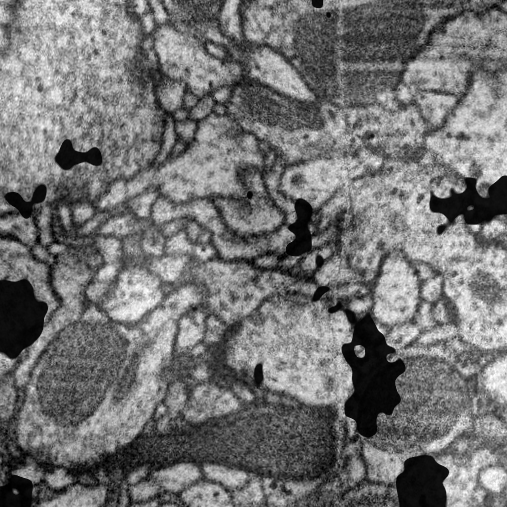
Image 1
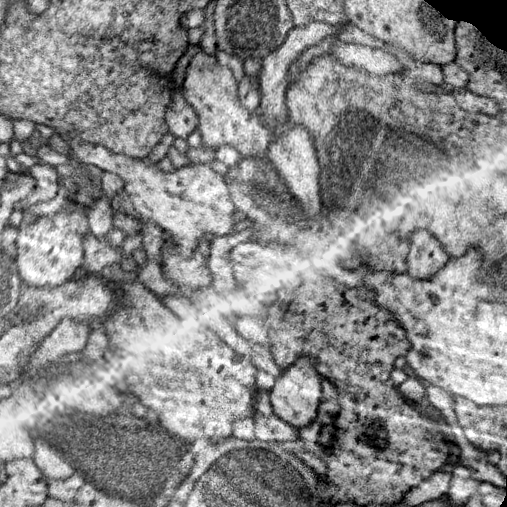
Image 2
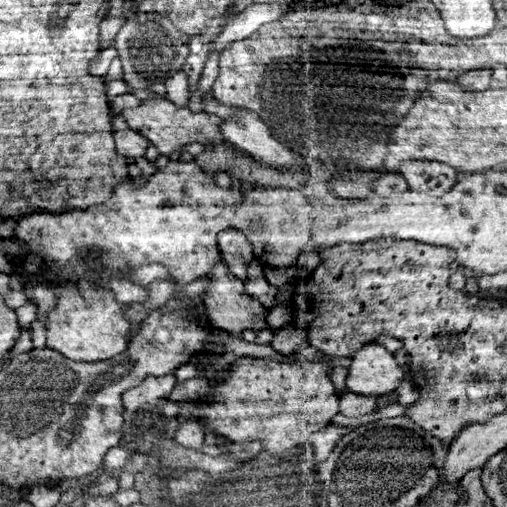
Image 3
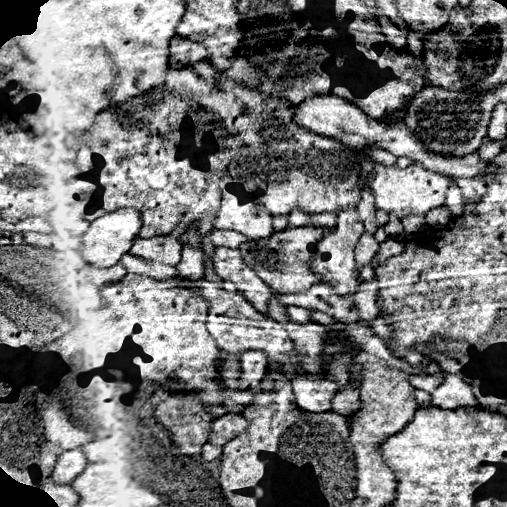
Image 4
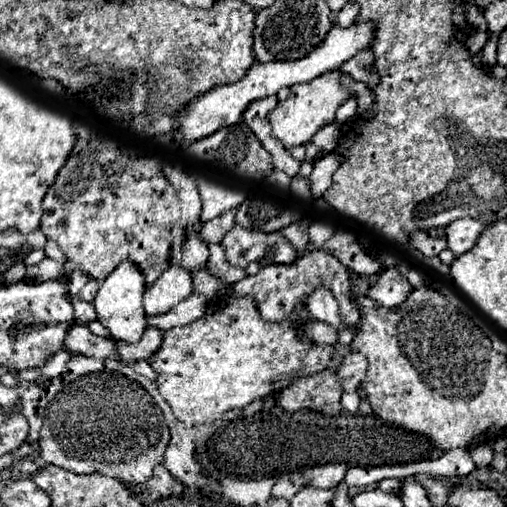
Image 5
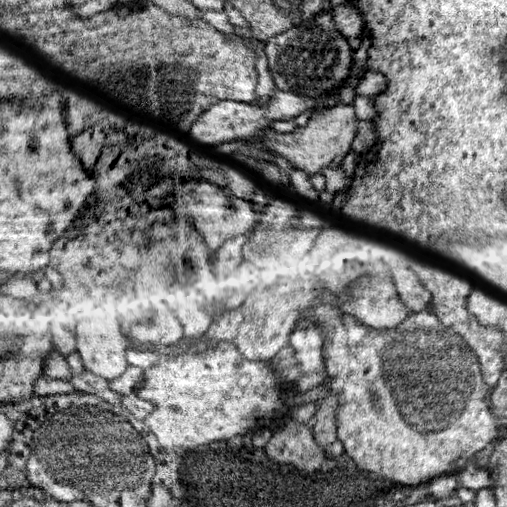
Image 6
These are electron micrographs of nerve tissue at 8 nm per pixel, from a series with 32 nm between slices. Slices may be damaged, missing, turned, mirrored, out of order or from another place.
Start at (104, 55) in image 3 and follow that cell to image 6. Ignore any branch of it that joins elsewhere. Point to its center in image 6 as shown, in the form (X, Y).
(373, 86)

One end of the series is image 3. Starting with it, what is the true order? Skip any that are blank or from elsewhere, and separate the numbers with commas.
3, 2, 1, 6, 4, 5

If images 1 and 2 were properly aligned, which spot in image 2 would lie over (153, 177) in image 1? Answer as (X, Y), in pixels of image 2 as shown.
(130, 170)

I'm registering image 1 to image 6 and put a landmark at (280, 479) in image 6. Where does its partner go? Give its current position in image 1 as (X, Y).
(226, 429)

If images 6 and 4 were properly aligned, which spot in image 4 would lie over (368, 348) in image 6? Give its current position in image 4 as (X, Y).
(283, 414)

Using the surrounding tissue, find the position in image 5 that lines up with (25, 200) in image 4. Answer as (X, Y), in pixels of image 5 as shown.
(38, 342)

